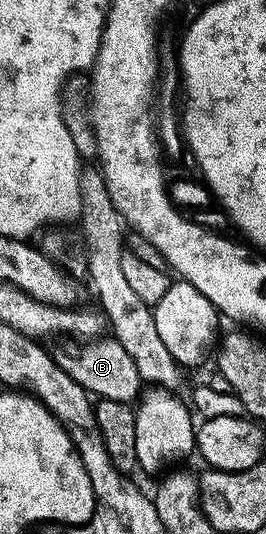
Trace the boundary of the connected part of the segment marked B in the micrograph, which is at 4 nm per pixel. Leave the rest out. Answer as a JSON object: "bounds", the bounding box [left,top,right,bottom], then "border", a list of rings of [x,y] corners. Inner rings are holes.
{"bounds":[52,338,144,403],"border":[[[95,338],[90,342],[81,343],[74,339],[68,339],[61,345],[63,347],[53,348],[52,354],[55,362],[66,375],[70,375],[90,395],[101,400],[108,398],[114,399],[116,402],[130,403],[141,394],[144,385],[143,377],[138,371],[134,359],[131,359],[116,338]]]}

